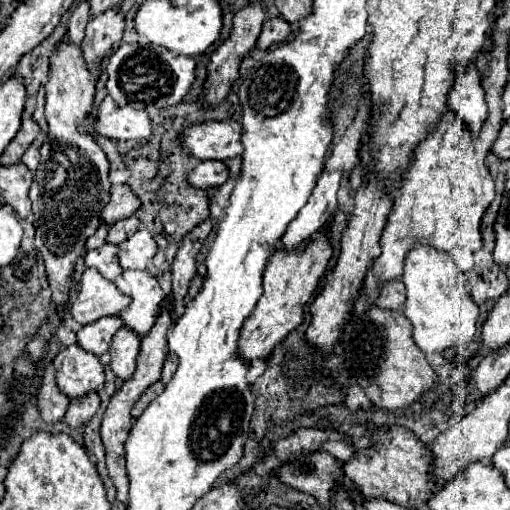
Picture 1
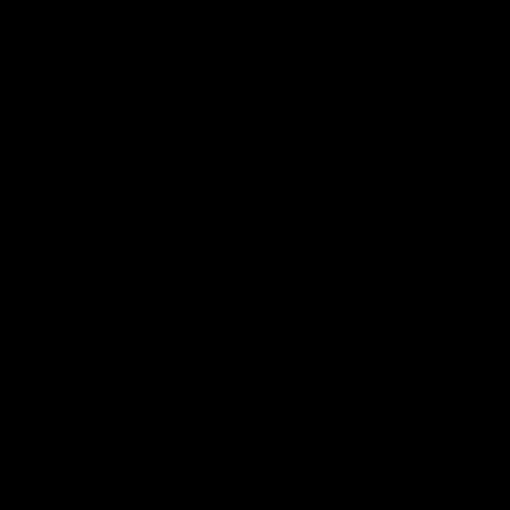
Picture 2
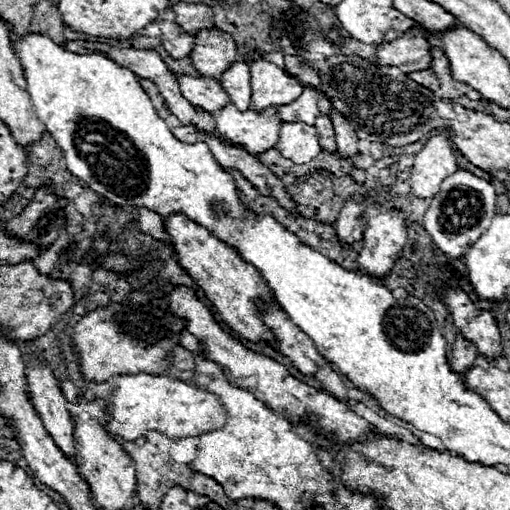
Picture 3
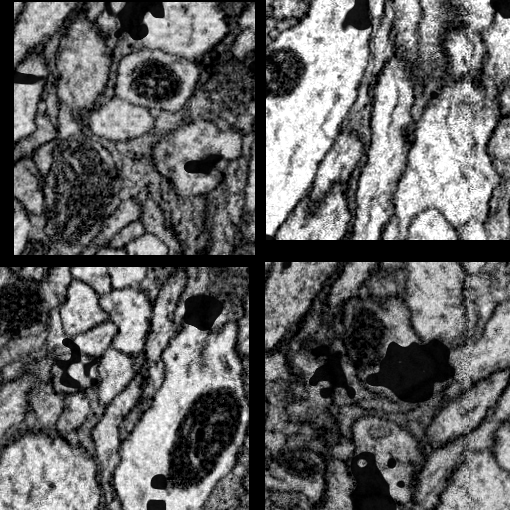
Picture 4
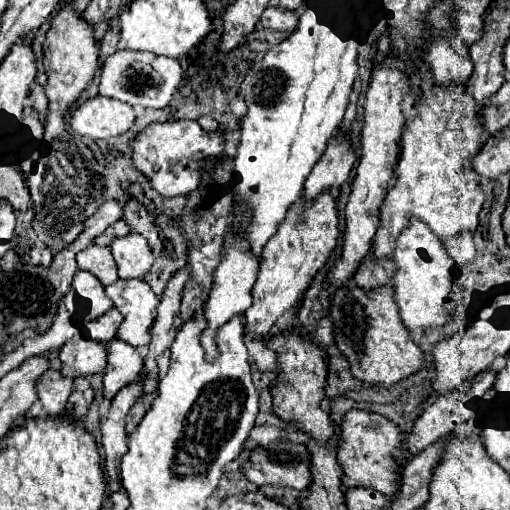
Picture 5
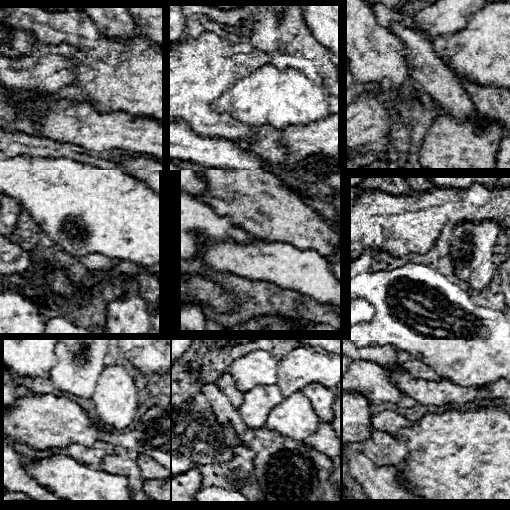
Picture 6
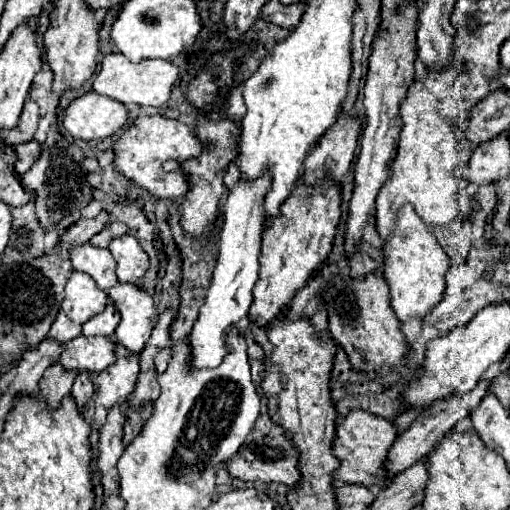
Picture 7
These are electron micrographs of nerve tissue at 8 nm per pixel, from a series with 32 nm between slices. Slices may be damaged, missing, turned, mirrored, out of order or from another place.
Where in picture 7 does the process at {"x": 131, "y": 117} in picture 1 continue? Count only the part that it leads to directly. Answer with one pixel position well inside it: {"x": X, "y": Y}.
{"x": 93, "y": 117}

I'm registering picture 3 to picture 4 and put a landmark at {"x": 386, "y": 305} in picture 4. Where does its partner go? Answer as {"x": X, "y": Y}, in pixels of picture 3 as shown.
{"x": 171, "y": 354}

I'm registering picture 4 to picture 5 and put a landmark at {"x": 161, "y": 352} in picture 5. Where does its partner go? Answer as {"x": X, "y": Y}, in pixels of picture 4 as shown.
{"x": 154, "y": 363}

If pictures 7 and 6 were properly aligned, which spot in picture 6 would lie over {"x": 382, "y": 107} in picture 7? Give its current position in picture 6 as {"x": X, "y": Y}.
{"x": 102, "y": 131}

